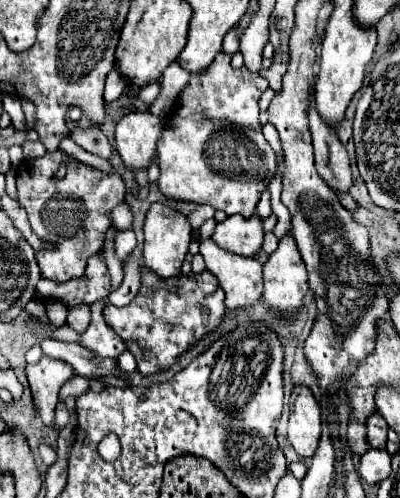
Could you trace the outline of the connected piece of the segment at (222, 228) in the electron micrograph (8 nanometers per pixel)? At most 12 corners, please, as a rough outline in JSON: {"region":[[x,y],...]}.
{"region":[[228,216],[212,234],[224,250],[254,256],[262,250],[260,216]]}

